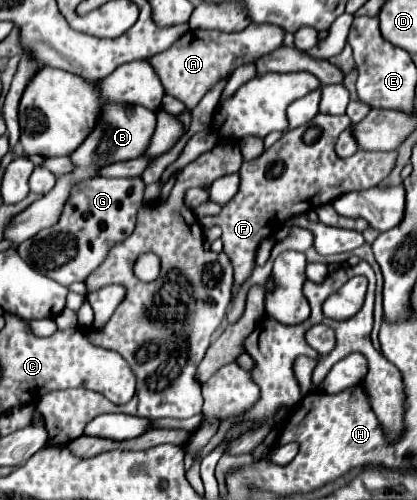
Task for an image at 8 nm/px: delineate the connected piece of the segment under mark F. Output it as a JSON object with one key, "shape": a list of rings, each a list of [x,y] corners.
{"shape":[[[317,114],[309,126],[283,132],[283,136],[265,150],[259,158],[243,162],[239,170],[239,190],[223,206],[217,216],[209,218],[209,224],[217,224],[223,230],[223,250],[231,258],[235,268],[235,292],[239,284],[255,268],[257,246],[273,236],[291,216],[307,214],[317,206],[329,204],[345,192],[367,190],[377,186],[389,176],[395,164],[395,152],[363,152],[357,150],[349,158],[335,158],[335,138],[349,126],[349,118]]]}

